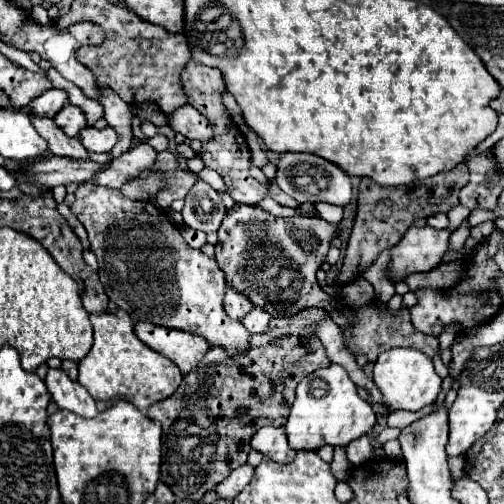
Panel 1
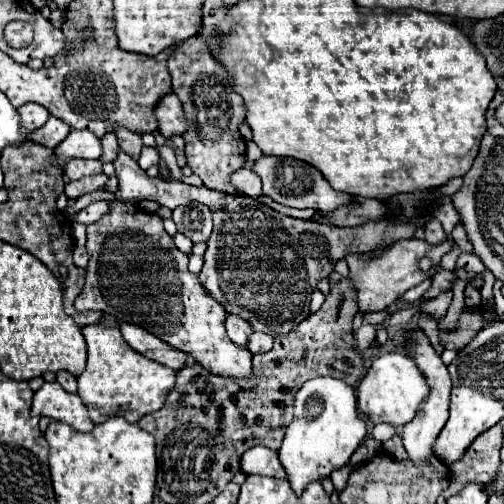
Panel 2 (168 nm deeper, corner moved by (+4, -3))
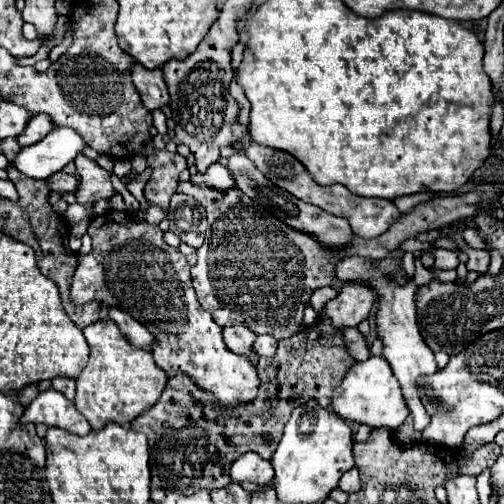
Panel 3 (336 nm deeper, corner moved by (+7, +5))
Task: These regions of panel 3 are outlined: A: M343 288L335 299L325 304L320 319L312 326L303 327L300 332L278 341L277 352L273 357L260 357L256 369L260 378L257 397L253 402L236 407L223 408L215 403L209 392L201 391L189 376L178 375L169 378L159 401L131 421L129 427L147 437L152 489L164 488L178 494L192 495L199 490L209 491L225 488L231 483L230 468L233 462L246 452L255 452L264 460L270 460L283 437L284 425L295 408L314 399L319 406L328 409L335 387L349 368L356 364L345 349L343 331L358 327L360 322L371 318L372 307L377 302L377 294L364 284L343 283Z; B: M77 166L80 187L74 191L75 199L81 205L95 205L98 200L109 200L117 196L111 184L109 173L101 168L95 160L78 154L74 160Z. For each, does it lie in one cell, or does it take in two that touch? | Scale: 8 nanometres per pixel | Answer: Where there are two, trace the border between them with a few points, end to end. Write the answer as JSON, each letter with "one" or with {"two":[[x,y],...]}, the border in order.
{"A":{"two":[[320,319],[326,318],[334,327],[339,327],[343,330]]},"B":"one"}

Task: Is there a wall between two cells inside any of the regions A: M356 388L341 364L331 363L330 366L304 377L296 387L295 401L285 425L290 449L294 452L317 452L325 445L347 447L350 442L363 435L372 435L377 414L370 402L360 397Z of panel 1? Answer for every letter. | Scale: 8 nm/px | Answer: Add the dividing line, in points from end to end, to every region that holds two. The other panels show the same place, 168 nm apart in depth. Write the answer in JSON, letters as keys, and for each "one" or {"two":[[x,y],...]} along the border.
{"A":"one"}

